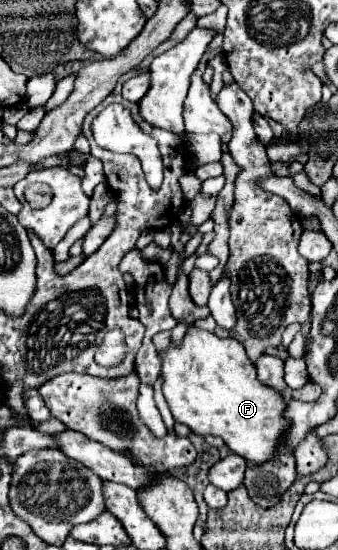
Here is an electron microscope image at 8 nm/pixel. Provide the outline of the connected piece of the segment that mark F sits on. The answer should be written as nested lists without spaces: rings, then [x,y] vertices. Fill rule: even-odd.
[[[190,327],[182,339],[180,345],[174,345],[170,341],[168,349],[158,353],[162,357],[162,393],[170,405],[170,411],[178,423],[184,423],[190,427],[194,435],[206,437],[216,435],[222,437],[224,443],[238,455],[242,455],[246,461],[264,463],[272,459],[278,441],[286,429],[286,419],[282,417],[282,411],[286,407],[282,395],[258,381],[256,365],[246,357],[244,347],[240,341],[232,337],[218,337],[210,331]]]

